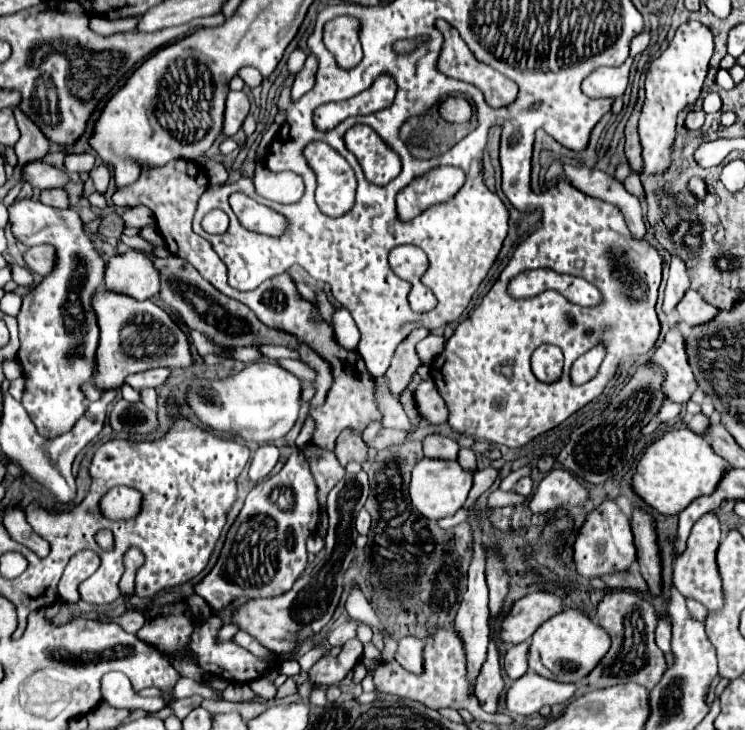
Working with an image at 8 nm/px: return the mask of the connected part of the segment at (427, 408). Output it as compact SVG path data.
M433 380L423 381L417 392L415 392L415 400L419 406L421 416L431 422L431 424L443 424L449 420L449 410L447 404L441 400L439 392Z

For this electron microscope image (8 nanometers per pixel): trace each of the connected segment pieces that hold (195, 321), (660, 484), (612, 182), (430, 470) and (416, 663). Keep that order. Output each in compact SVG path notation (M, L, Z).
M169 254L167 258L155 256L153 266L157 268L161 278L161 292L159 292L161 300L167 306L175 308L191 330L201 330L209 334L221 346L255 346L255 344L295 346L289 340L289 334L271 330L265 324L261 324L261 320L257 320L257 316L245 304L233 298L221 296L221 292L217 292L207 280L203 280L201 274L187 260L173 254Z
M689 428L669 430L657 438L641 456L633 474L633 488L651 508L671 516L679 514L695 498L713 494L729 468L729 462L717 456L703 436L691 432Z
M565 166L565 178L577 190L585 192L587 196L593 196L593 198L599 198L599 200L605 200L605 202L617 206L623 212L625 222L627 222L629 230L633 232L633 236L637 236L637 238L645 236L639 200L633 194L629 194L617 178L613 178L607 172L601 172L597 168L587 168L587 166Z
M423 458L413 468L413 474L411 474L411 484L409 484L411 504L429 520L441 520L445 516L453 516L463 506L463 502L471 490L471 480L473 480L473 474L465 472L459 466L459 462Z
M401 638L395 658L405 670L409 670L413 674L421 674L423 672L423 648L425 648L423 640Z

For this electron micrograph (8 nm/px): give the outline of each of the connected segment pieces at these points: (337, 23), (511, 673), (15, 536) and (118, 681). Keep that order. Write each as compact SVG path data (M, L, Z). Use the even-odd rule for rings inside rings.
M339 16L325 24L323 28L323 44L335 56L341 68L353 68L359 64L363 52L359 44L361 22L353 16Z
M523 642L523 644L515 644L507 650L503 668L511 680L517 680L519 676L523 676L527 672L527 648L529 648L529 644Z
M7 508L5 518L3 518L3 526L9 532L11 540L27 546L31 552L35 552L39 558L45 558L49 554L49 544L47 540L43 540L41 536L37 536L33 532L33 528L27 524L25 514L21 510L15 508Z
M109 672L101 678L101 696L107 704L111 704L113 708L129 708L129 710L145 710L145 712L159 712L165 702L161 698L143 698L139 696L129 678L121 672L117 672L121 678L115 676L115 672Z

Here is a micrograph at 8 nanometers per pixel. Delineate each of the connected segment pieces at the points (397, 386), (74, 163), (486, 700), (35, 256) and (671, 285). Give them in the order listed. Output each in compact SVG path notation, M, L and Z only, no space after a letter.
M417 328L417 330L413 330L413 332L397 346L395 356L393 356L393 360L391 360L391 366L389 366L387 374L385 374L387 386L389 386L389 390L391 390L391 394L393 394L395 398L399 398L399 394L409 386L409 382L411 382L413 374L417 372L417 368L423 366L421 358L419 358L417 352L415 352L415 346L417 346L417 342L423 340L427 334L429 334L427 328Z
M67 154L65 156L65 168L69 172L91 172L95 166L95 156L93 154Z
M491 640L489 652L487 652L487 662L481 668L481 676L477 678L475 686L475 696L485 712L495 712L499 694L503 690L503 676L501 676L501 666L499 666L499 652L495 642Z
M37 246L37 248L29 248L23 254L23 260L27 264L27 268L39 276L45 276L51 272L53 268L53 248L49 246Z
M671 256L669 264L669 278L665 286L665 298L663 298L663 312L669 314L679 304L681 296L685 296L689 288L689 276L685 272L685 262L679 256Z

